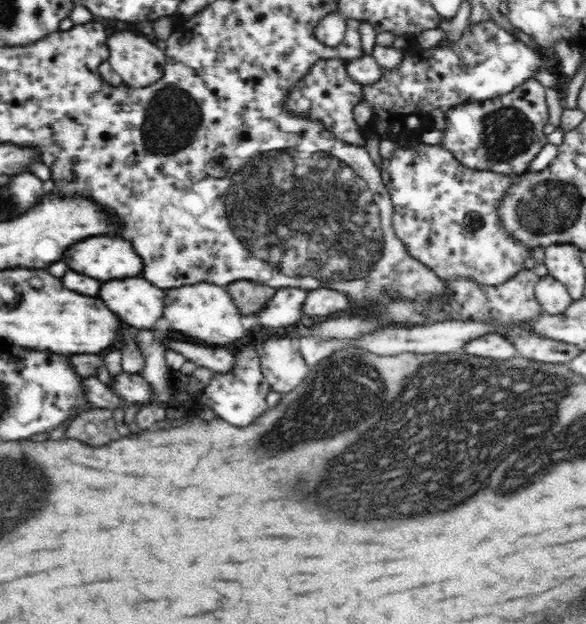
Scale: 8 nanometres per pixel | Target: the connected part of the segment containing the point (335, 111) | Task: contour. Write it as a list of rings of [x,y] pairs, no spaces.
[[[321,60],[305,77],[303,82],[298,84],[292,95],[287,99],[291,112],[311,116],[321,120],[330,132],[335,132],[337,138],[345,143],[365,145],[366,139],[361,134],[360,127],[353,119],[353,108],[356,99],[361,97],[361,87],[359,83],[352,81],[345,73],[345,64],[343,60]]]

